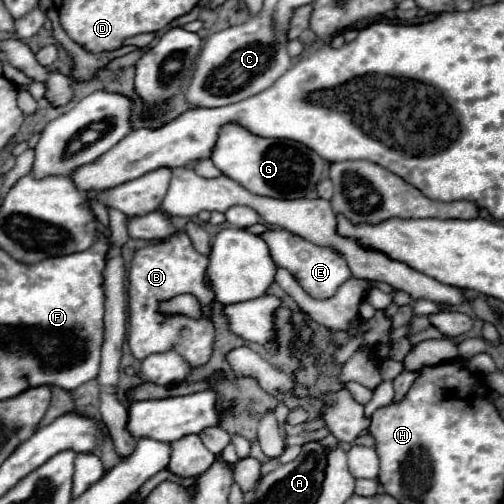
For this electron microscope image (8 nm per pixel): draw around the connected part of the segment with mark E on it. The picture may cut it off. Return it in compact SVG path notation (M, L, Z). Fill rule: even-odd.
M268 230L262 234L262 238L268 242L268 248L276 266L286 268L312 298L330 298L348 278L352 278L352 272L346 260L332 248L316 246L288 230Z

